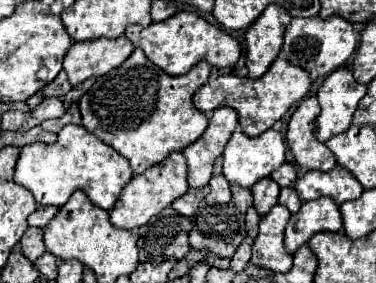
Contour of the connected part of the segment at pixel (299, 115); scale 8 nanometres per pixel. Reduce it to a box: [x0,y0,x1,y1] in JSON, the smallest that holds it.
[286,96,336,172]

